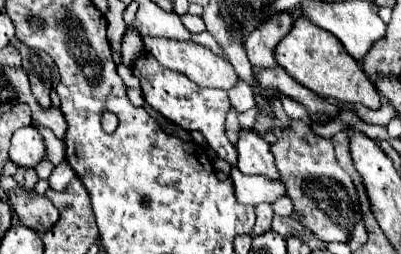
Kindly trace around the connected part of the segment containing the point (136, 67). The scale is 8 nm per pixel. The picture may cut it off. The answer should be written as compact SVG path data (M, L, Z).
M142 54L132 64L132 72L134 72L134 76L140 78L140 88L142 88L144 100L154 110L158 110L170 122L178 124L182 130L188 130L188 132L200 130L202 136L208 140L210 148L218 154L218 158L230 162L232 168L236 166L236 148L232 146L232 142L228 140L228 136L224 132L224 120L226 120L226 112L230 108L230 100L224 90L196 86L196 82L192 82L186 74L162 68L156 62L156 58L150 54Z

